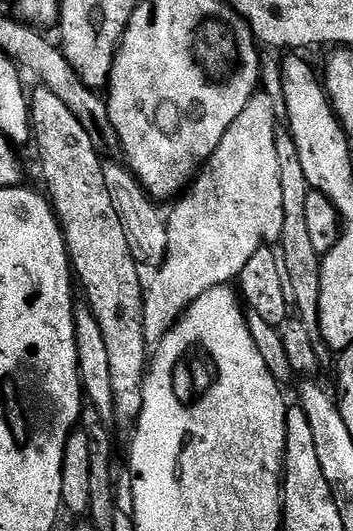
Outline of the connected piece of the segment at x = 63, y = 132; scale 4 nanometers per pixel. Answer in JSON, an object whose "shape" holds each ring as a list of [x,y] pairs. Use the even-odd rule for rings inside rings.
{"shape":[[[44,85],[37,86],[38,88],[34,92],[33,90],[29,95],[29,106],[31,109],[31,130],[33,132],[33,147],[36,147],[39,150],[39,167],[43,170],[43,183],[42,186],[45,188],[45,194],[48,199],[51,201],[51,207],[55,210],[55,216],[59,219],[59,228],[63,231],[63,236],[65,237],[65,245],[67,246],[67,256],[71,258],[71,270],[73,272],[74,278],[77,280],[78,286],[81,288],[83,286],[83,291],[87,296],[85,296],[85,302],[88,307],[90,307],[91,311],[95,314],[95,320],[97,321],[97,325],[101,325],[101,334],[105,336],[105,346],[109,351],[109,365],[113,369],[113,397],[115,398],[115,418],[113,420],[114,426],[117,425],[121,430],[127,431],[127,433],[134,432],[136,423],[139,422],[139,414],[141,413],[141,409],[143,408],[143,380],[146,378],[146,373],[149,369],[149,344],[147,342],[147,338],[145,337],[145,327],[143,325],[143,292],[145,290],[144,280],[139,280],[139,271],[141,272],[140,264],[136,263],[135,258],[133,257],[133,253],[129,249],[129,240],[125,237],[125,228],[121,226],[121,220],[117,217],[117,212],[113,209],[113,200],[109,198],[109,192],[107,186],[105,185],[105,173],[103,172],[104,160],[101,158],[101,153],[97,149],[93,147],[92,138],[89,137],[88,133],[85,133],[84,126],[81,125],[79,121],[77,121],[77,116],[65,105],[64,101],[61,101],[60,98],[56,96],[56,94],[51,93],[49,88]]]}

